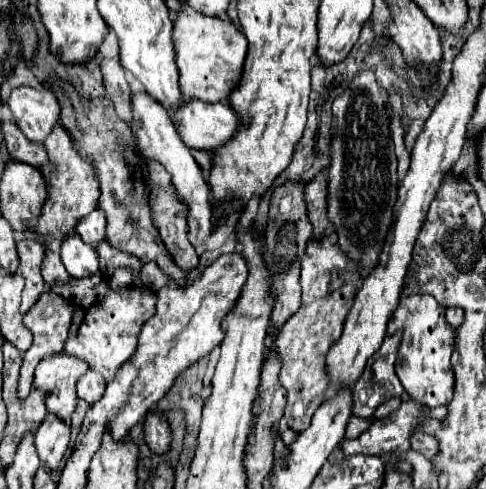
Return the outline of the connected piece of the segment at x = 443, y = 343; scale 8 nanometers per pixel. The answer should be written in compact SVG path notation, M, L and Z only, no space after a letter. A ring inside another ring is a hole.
M416 294L400 300L394 316L388 322L388 334L402 330L402 342L396 356L396 376L400 378L404 390L418 404L428 408L446 406L452 400L454 390L454 370L450 364L456 330L444 318L444 308L428 294Z

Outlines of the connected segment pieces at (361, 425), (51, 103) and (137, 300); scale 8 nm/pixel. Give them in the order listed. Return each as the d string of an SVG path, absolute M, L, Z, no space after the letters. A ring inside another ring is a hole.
M352 416L346 427L344 438L354 439L358 437L364 430L368 429L372 423L372 417L363 419L357 416Z
M18 86L10 92L8 108L16 126L32 142L42 142L58 122L60 106L48 88Z
M90 274L84 278L72 278L68 282L54 282L50 292L62 296L72 306L72 326L64 352L84 360L92 370L98 370L106 382L110 382L116 370L132 358L136 350L136 338L142 324L156 312L156 292L138 290L128 286L126 290L112 290L104 274Z

